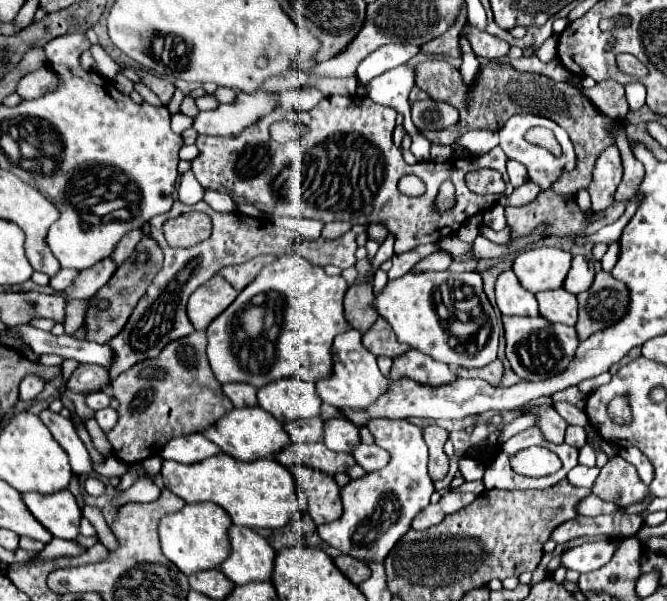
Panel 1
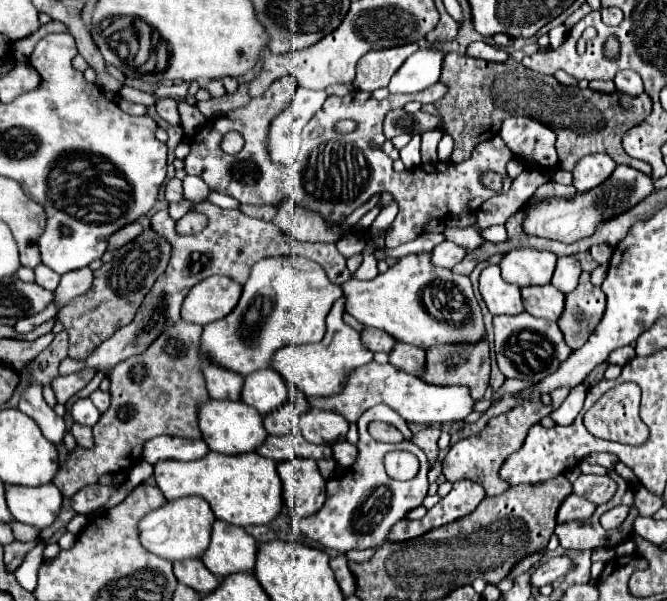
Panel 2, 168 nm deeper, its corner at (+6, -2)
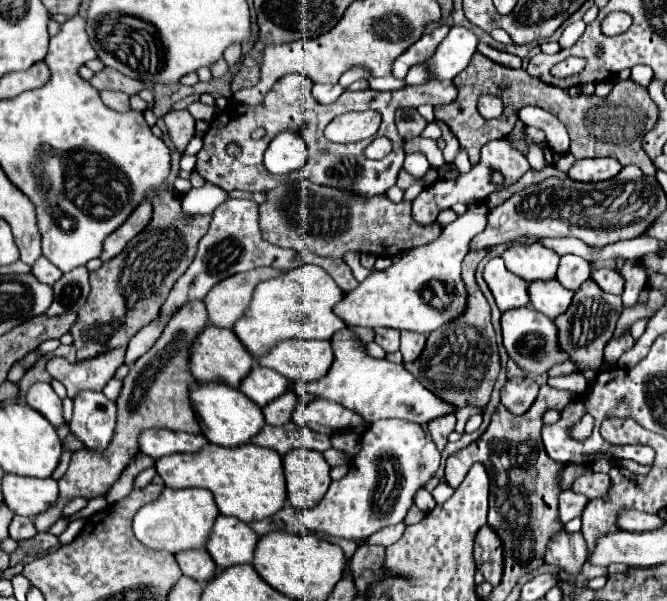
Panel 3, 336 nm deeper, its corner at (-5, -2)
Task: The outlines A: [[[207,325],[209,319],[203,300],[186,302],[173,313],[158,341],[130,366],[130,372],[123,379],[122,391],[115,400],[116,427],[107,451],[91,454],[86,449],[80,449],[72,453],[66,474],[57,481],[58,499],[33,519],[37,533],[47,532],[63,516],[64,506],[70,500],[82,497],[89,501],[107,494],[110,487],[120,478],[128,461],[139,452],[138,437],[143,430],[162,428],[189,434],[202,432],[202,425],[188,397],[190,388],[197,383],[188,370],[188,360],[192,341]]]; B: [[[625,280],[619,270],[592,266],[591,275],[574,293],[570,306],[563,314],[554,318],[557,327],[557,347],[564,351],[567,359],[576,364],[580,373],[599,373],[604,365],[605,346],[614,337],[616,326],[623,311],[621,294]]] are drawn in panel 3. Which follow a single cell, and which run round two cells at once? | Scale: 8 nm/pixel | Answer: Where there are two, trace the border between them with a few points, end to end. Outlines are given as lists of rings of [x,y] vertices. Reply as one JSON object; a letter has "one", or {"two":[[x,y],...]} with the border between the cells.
{"A":"one","B":{"two":[[590,278],[606,292],[620,296]]}}

